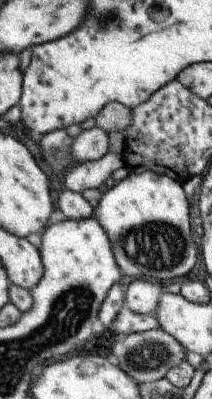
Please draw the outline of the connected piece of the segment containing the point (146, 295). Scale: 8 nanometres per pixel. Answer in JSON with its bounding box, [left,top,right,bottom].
[126,280,165,315]

